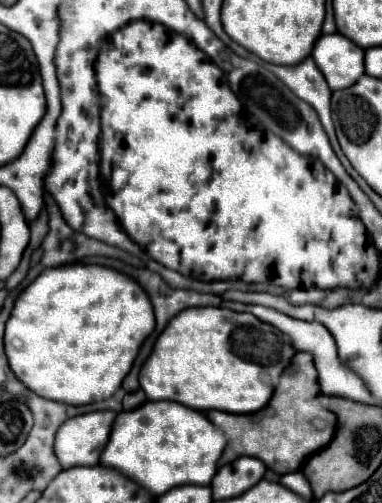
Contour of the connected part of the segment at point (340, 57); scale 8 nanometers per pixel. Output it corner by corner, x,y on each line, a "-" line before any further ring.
321,34
311,52
317,68
325,74
331,90
341,90
353,86
357,78
365,72
363,68
363,48
353,44
343,34

